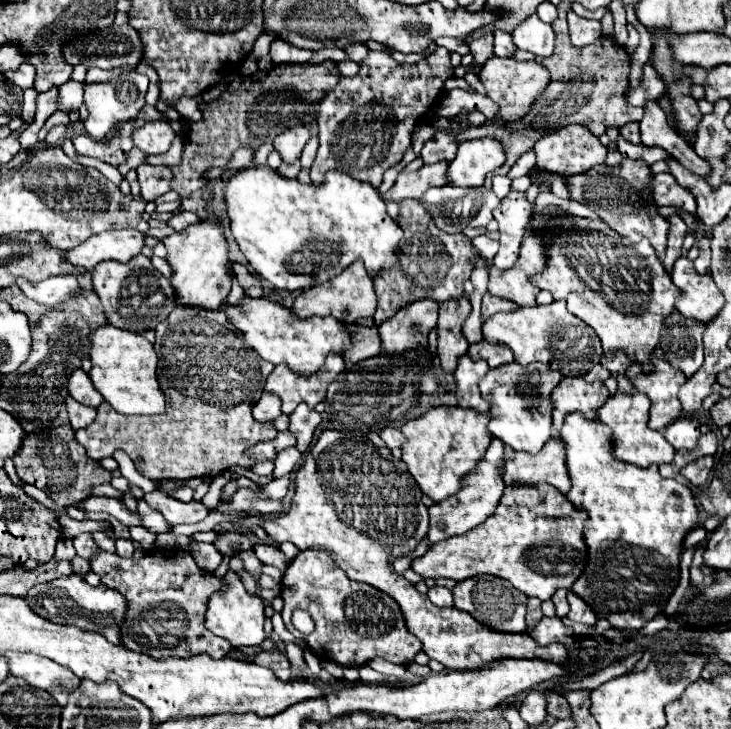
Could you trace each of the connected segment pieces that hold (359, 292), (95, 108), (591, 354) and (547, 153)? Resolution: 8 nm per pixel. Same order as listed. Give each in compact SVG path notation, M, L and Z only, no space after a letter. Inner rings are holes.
M355 261L353 265L349 265L349 269L345 269L345 273L333 277L333 281L315 285L313 289L305 289L295 299L295 303L289 311L299 319L307 319L313 315L333 315L341 321L355 323L361 317L371 317L375 313L375 309L377 309L377 297L375 297L375 289L373 289L373 279L369 277L369 273L361 265L361 261Z
M135 75L135 77L125 77L121 79L121 99L117 97L117 87L111 83L93 83L93 85L85 85L85 103L89 109L89 117L85 119L85 131L89 133L91 139L95 141L109 141L115 137L117 129L127 123L133 121L143 105L145 105L145 93L147 93L147 85L149 79L145 75Z
M563 300L553 301L544 306L517 309L513 313L495 313L489 321L483 323L483 337L489 341L495 341L495 343L505 343L513 351L515 363L519 363L519 365L529 365L531 361L541 361L541 363L549 365L551 369L561 371L561 375L569 375L569 377L585 375L589 369L593 369L601 361L601 355L603 355L599 337L593 333L593 329L589 329L589 325L585 325L581 319L577 319L575 315L571 315L567 311ZM555 329L559 329L559 337L549 333ZM573 329L575 329L575 353L569 353L565 349L569 349L569 345L571 345ZM493 331L501 333L503 337L493 337Z
M565 125L549 135L543 135L537 143L535 143L535 153L537 153L537 165L541 169L547 171L555 171L563 177L571 177L571 175L581 175L587 173L589 169L593 169L595 165L601 165L605 161L607 149L599 143L599 139L583 125Z

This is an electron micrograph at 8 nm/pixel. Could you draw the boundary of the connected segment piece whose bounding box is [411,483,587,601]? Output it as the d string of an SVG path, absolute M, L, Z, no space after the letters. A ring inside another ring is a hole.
M547 483L509 485L493 515L463 535L431 545L423 557L411 561L411 569L421 577L447 577L453 581L489 573L511 581L521 593L545 601L559 587L571 589L585 567L587 553L581 539L583 523L585 511L573 509L571 501L555 487Z

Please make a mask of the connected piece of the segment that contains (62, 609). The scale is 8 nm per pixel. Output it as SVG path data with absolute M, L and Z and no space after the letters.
M67 575L67 577L59 577L55 581L49 581L49 583L35 585L27 593L25 601L29 601L29 605L33 605L33 611L37 611L37 615L45 617L47 621L61 623L61 625L75 625L83 631L101 633L113 645L115 643L121 645L119 629L123 627L123 621L125 621L127 601L115 589L109 589L109 587L103 587L103 585L91 587L81 575Z

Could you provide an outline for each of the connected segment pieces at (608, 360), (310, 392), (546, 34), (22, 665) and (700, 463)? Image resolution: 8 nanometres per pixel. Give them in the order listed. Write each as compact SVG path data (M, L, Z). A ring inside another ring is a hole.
M615 353L615 355L603 355L603 367L609 369L611 377L615 379L621 379L625 375L625 369L629 367L631 363L627 361L627 357L623 353Z
M329 357L325 369L317 377L297 377L289 373L285 365L277 365L267 379L265 391L277 395L283 401L283 413L291 413L299 403L307 403L311 409L325 399L329 383L345 369L343 357Z
M537 15L527 17L513 33L513 43L519 49L531 51L539 57L549 57L553 53L553 43L555 43L555 33L549 23L543 23Z
M17 651L3 653L3 657L9 663L11 675L25 679L33 687L49 691L61 707L67 705L69 693L73 693L81 683L81 679L73 677L69 669L45 657L37 657L33 653L17 653Z
M703 457L703 459L697 459L697 461L689 463L689 465L685 465L681 469L681 475L687 477L697 487L703 487L709 481L711 471L713 471L713 457Z

